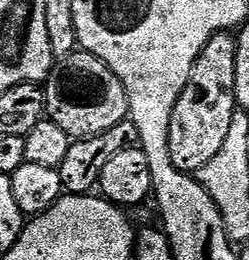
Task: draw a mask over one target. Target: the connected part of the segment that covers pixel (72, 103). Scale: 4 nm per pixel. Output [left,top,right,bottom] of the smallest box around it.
[43,52,129,140]

